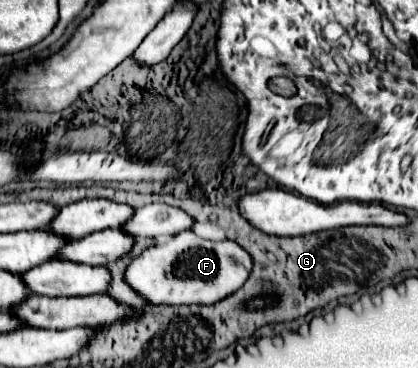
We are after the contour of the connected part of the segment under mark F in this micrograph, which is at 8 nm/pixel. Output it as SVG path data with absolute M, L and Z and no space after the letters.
M192 231L144 249L124 271L124 281L150 305L214 305L238 291L252 271L250 255L234 241L206 241Z

